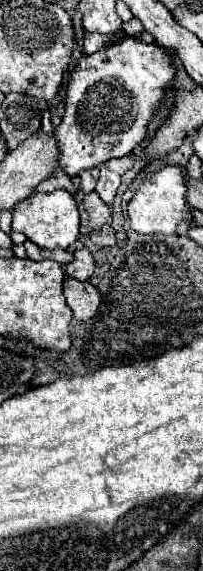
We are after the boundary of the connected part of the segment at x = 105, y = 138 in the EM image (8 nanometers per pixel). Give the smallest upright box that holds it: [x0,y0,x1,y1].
[54,38,176,176]

